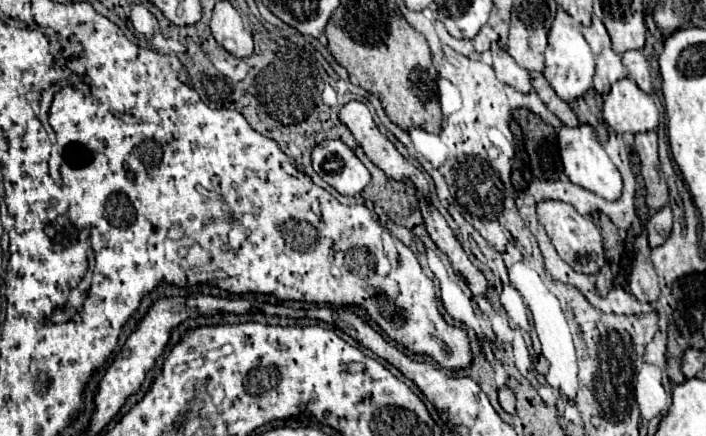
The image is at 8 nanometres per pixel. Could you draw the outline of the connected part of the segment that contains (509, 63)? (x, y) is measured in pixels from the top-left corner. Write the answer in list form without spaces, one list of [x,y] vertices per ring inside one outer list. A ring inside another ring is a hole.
[[[492,44],[490,50],[492,50],[492,56],[494,56],[494,72],[496,72],[498,80],[508,84],[508,86],[512,86],[512,88],[516,88],[522,94],[528,94],[530,88],[532,88],[528,70],[520,68],[514,62],[514,58],[508,52],[500,50],[496,44]]]

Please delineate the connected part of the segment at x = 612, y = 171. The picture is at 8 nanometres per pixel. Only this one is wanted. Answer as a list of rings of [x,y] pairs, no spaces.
[[[588,124],[576,128],[562,126],[562,130],[558,132],[558,148],[560,148],[564,172],[572,184],[590,190],[608,202],[616,202],[622,196],[622,176],[618,168],[612,164],[612,160],[608,158],[602,144],[598,142],[596,130],[592,126]]]

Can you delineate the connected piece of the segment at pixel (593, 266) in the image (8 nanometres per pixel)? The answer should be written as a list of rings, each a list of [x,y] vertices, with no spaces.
[[[544,200],[538,204],[538,220],[546,228],[556,252],[560,258],[570,264],[576,272],[582,274],[598,274],[602,266],[606,264],[604,258],[604,246],[602,246],[602,236],[592,218],[580,216],[570,204],[566,202],[556,202],[556,200]]]

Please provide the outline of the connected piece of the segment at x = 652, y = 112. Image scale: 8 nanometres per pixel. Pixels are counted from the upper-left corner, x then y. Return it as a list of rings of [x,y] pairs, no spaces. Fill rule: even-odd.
[[[630,78],[618,80],[604,96],[602,114],[608,126],[618,134],[650,132],[658,126],[658,108],[654,100]]]

